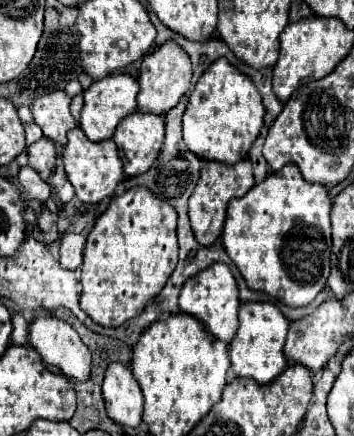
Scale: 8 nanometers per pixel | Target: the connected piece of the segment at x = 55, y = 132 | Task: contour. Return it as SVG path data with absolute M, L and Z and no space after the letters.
M58 89L48 95L42 95L32 105L32 115L44 135L58 145L66 143L66 133L76 127L74 117L70 115L70 97Z

